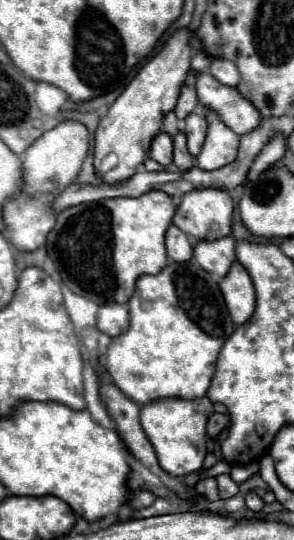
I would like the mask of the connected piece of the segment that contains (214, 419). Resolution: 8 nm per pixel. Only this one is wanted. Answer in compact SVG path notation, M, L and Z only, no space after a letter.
M213 413L213 415L209 415L209 421L207 421L207 435L211 439L215 439L227 425L229 425L229 417L225 417L221 413Z

